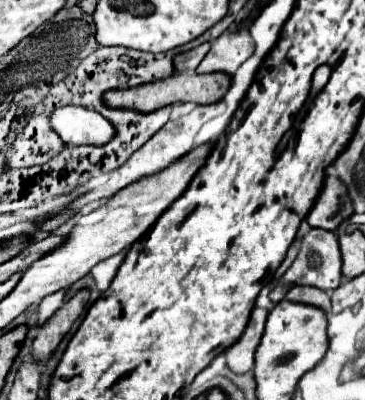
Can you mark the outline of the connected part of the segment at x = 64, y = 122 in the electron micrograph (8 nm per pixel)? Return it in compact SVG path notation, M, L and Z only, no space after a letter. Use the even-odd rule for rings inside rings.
M92 107L56 109L50 125L66 145L106 145L116 135L114 125Z

